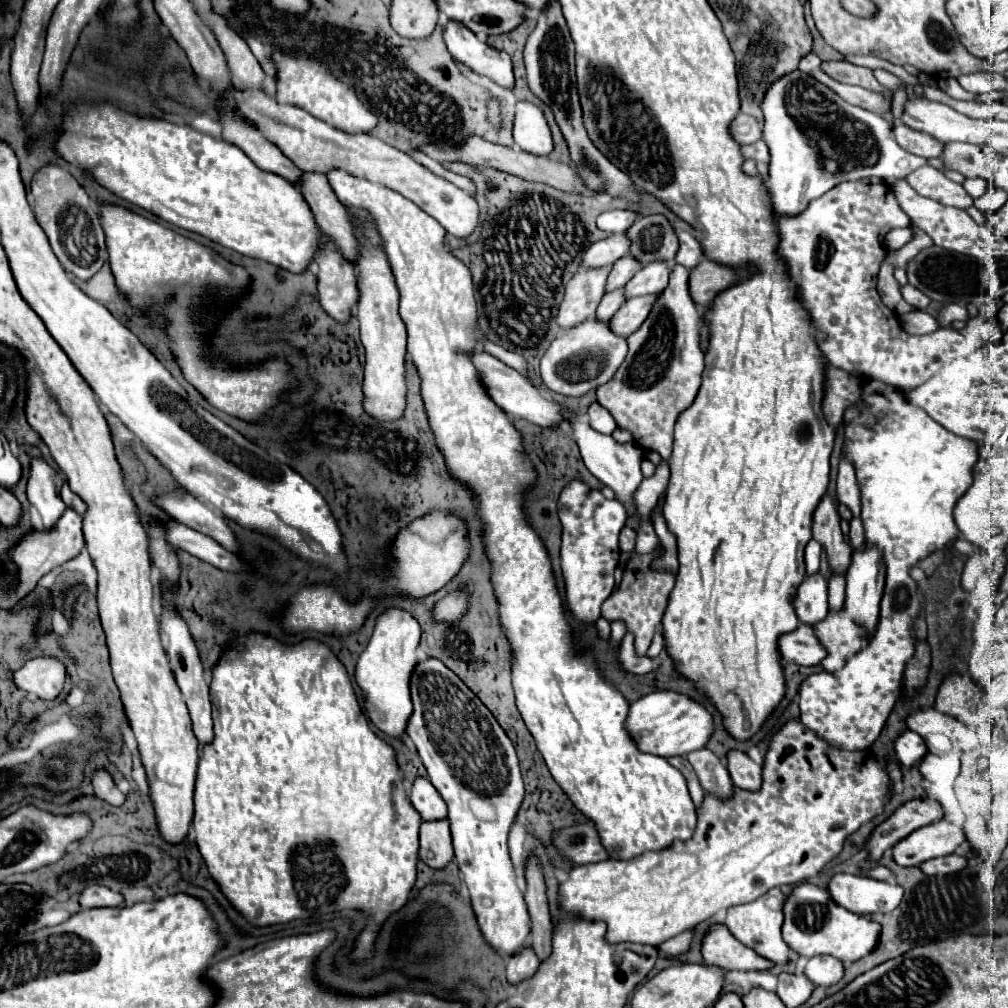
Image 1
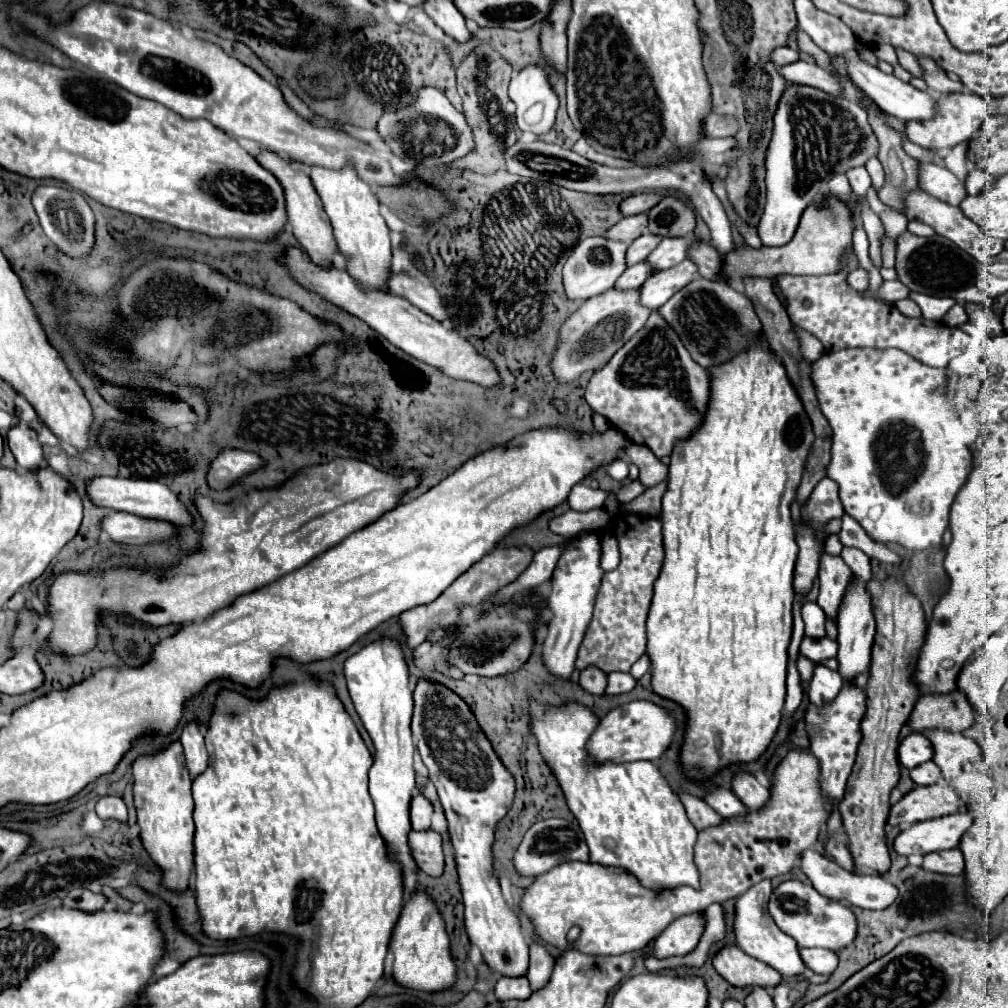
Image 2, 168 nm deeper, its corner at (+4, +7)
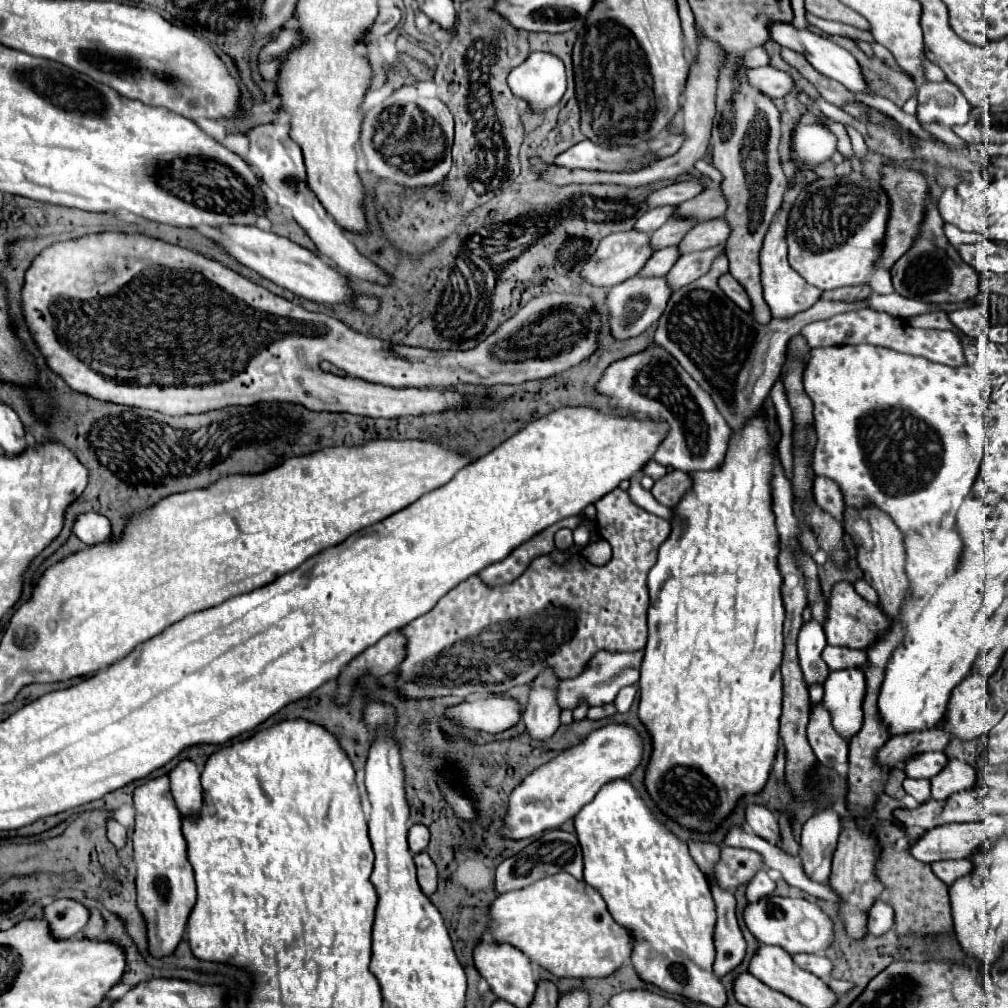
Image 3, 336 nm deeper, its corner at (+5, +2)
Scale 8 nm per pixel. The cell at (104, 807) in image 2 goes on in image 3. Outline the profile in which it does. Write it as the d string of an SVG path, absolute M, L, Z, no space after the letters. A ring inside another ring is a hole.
M115 818L107 820L107 838L111 840L111 844L117 850L121 850L125 846L125 842L127 842L127 832L125 832L125 828Z

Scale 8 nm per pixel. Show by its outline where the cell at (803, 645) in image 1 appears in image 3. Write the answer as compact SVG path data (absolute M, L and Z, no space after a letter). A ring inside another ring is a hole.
M827 646L823 650L823 660L831 670L845 670L845 668L861 668L863 670L867 664L867 652Z

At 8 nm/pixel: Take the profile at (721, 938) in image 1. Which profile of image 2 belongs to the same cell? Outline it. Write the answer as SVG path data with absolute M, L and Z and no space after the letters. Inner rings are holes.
M738 945L722 947L714 955L712 965L728 983L736 987L778 985L782 977L774 967L764 965L762 961L746 955Z

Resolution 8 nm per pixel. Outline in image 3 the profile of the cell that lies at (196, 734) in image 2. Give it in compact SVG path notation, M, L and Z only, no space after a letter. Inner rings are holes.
M183 760L179 766L169 774L171 780L171 796L175 800L175 806L179 814L185 816L197 816L203 806L203 792L199 782L199 772L195 762Z

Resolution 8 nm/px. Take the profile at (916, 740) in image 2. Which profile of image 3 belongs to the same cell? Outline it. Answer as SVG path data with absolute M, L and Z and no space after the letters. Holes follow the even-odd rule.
M943 752L923 754L923 758L915 758L915 762L907 762L905 774L909 778L933 778L937 776L947 764L947 756Z

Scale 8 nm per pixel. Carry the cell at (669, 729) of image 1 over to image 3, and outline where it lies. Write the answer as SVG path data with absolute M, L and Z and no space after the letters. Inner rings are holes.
M607 724L599 730L593 730L581 744L541 764L537 770L533 770L533 774L513 788L499 834L511 840L525 840L545 830L561 828L593 800L601 786L619 778L627 778L641 762L641 750L641 738L631 726Z

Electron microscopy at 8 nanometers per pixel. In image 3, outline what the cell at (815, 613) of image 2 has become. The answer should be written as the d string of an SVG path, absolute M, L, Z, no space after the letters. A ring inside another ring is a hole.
M815 620L807 622L801 632L799 632L799 642L797 642L797 654L799 654L799 666L803 672L803 682L807 686L813 684L823 684L829 676L829 668L821 658L823 648L827 646L825 632L815 626Z

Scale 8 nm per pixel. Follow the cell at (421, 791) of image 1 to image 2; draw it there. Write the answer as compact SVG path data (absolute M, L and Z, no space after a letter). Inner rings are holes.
M418 793L418 795L412 797L412 803L410 803L412 829L416 829L416 831L430 829L432 813L434 813L434 807L432 807L432 803L430 803L422 793Z

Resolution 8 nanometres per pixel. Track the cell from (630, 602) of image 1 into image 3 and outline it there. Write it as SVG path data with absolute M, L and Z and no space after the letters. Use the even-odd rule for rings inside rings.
M615 488L613 492L609 492L607 496L603 496L597 504L597 530L599 534L611 544L613 548L613 558L605 564L605 566L593 566L587 560L583 560L581 554L575 554L567 560L567 572L565 572L565 562L557 564L553 562L551 556L539 556L535 558L529 568L523 572L523 576L519 576L517 580L513 580L511 584L503 584L503 586L487 586L479 576L471 576L467 578L467 582L461 582L459 586L455 586L455 590L451 590L451 594L447 594L447 598L439 600L439 606L435 606L435 610L431 610L431 614L425 614L423 618L417 618L415 622L407 624L405 628L401 628L403 636L407 638L407 646L405 646L405 660L397 666L397 682L395 682L395 690L403 700L423 700L423 698L447 698L447 696L455 696L459 700L465 700L469 694L505 694L509 692L513 686L523 686L523 684L531 684L543 670L545 666L551 668L559 678L573 678L577 674L583 672L587 660L591 660L591 656L599 650L609 650L609 652L633 652L639 648L645 648L647 642L647 608L649 608L649 590L647 590L647 574L649 570L655 566L657 562L657 550L659 546L667 540L667 536L671 534L671 522L657 518L649 512L645 512L643 508L635 506L631 502L631 498L627 496L627 492Z

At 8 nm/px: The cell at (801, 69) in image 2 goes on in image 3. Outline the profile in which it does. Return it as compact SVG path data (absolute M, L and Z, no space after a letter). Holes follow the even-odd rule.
M761 66L747 72L749 82L755 82L755 88L769 98L781 98L783 94L795 88L793 78L787 72L781 72L771 66Z

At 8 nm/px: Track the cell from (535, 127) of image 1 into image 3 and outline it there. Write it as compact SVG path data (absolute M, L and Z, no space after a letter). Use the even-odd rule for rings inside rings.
M531 52L531 56L509 74L513 94L525 98L533 112L555 106L567 86L563 60L549 52Z

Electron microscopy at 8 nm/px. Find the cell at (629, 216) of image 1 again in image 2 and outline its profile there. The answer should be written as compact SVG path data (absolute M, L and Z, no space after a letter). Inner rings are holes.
M636 193L636 195L630 195L630 197L626 197L626 199L620 203L620 213L622 213L624 217L646 213L646 211L652 209L652 205L656 205L660 199L662 199L662 195L658 195L658 193Z

